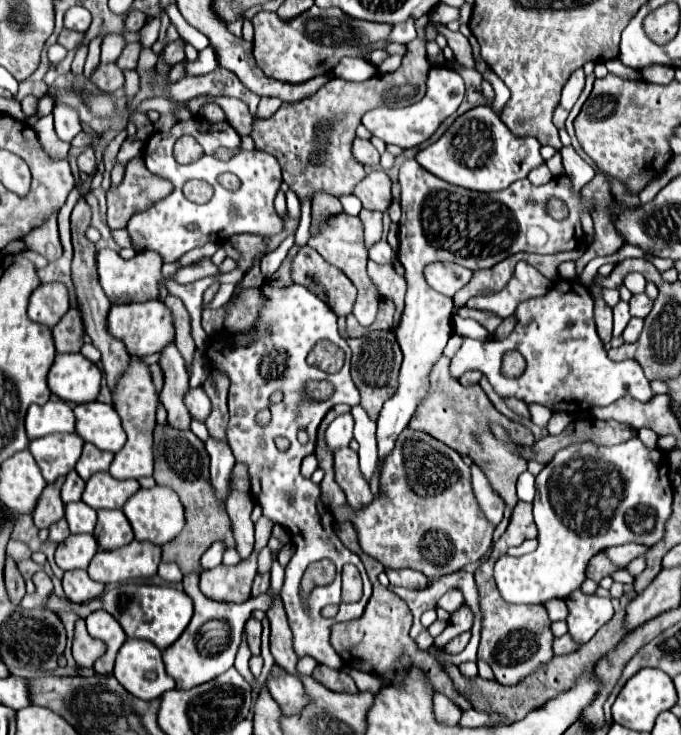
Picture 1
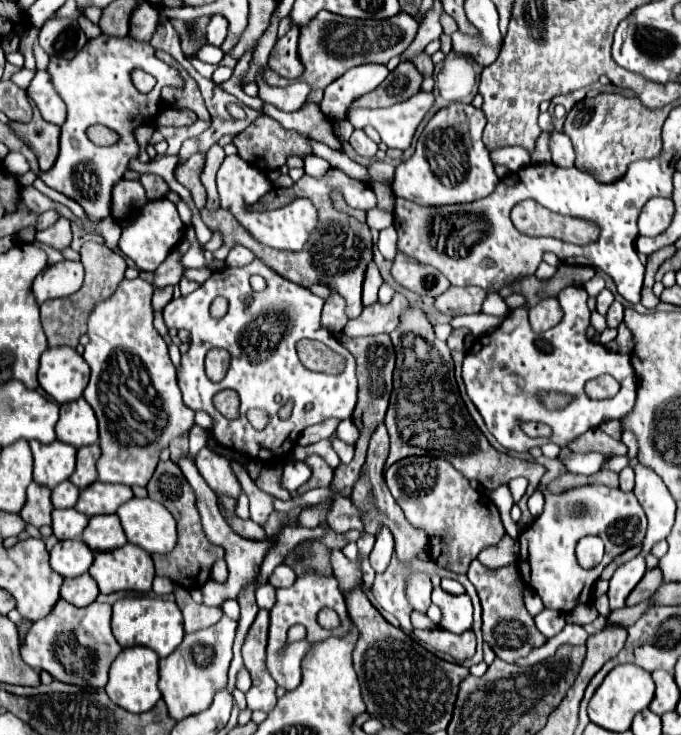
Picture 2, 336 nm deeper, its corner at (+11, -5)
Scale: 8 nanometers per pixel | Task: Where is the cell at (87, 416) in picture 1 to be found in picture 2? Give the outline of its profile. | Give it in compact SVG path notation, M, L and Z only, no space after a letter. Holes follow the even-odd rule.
M84 398L66 402L60 406L60 420L56 424L56 436L72 444L74 448L98 442L98 422Z

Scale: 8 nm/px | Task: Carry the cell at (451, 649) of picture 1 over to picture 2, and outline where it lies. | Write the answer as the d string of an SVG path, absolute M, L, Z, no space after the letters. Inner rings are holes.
M444 628L414 630L412 638L428 650L444 652L444 654L452 656L456 662L472 658L474 650L476 650L476 636L472 630L468 630L464 634L452 634Z

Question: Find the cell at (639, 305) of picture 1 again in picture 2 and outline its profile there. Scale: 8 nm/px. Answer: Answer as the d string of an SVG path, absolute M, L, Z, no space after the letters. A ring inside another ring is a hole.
M614 302L606 314L606 320L608 320L608 328L618 328L618 324L622 322L622 316L624 316L624 306L620 302Z

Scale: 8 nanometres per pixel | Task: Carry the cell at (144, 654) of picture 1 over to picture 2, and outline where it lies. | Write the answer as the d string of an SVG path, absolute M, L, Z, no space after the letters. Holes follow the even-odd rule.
M144 646L124 648L110 668L110 680L106 684L106 694L110 696L110 700L134 714L142 714L150 710L162 698L158 690L158 662L160 656L156 656L156 652L152 652L150 648Z

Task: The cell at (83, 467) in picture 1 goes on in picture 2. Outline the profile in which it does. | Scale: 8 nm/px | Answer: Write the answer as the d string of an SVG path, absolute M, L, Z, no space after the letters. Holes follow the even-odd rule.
M90 444L84 448L78 448L78 456L76 456L76 470L70 476L70 482L76 484L80 490L90 486L92 482L98 480L98 472L96 472L96 460L100 458L100 446L98 444Z

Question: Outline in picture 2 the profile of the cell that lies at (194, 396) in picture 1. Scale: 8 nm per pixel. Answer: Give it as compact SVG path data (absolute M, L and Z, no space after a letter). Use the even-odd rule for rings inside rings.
M202 448L198 458L196 458L196 468L204 476L206 484L218 494L218 496L228 496L238 500L242 488L240 482L236 480L230 462L226 458L220 458L208 448Z

